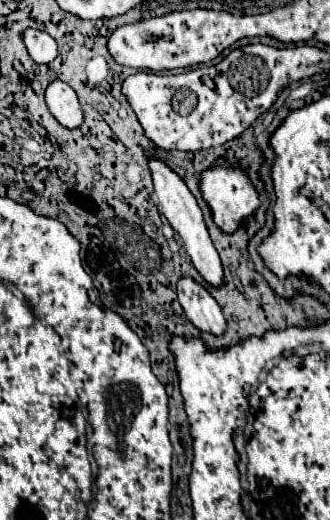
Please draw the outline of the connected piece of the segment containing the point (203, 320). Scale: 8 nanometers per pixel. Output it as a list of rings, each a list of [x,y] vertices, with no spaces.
[[[181,276],[177,282],[177,296],[187,318],[201,330],[221,336],[225,332],[225,316],[217,300],[193,278]]]

